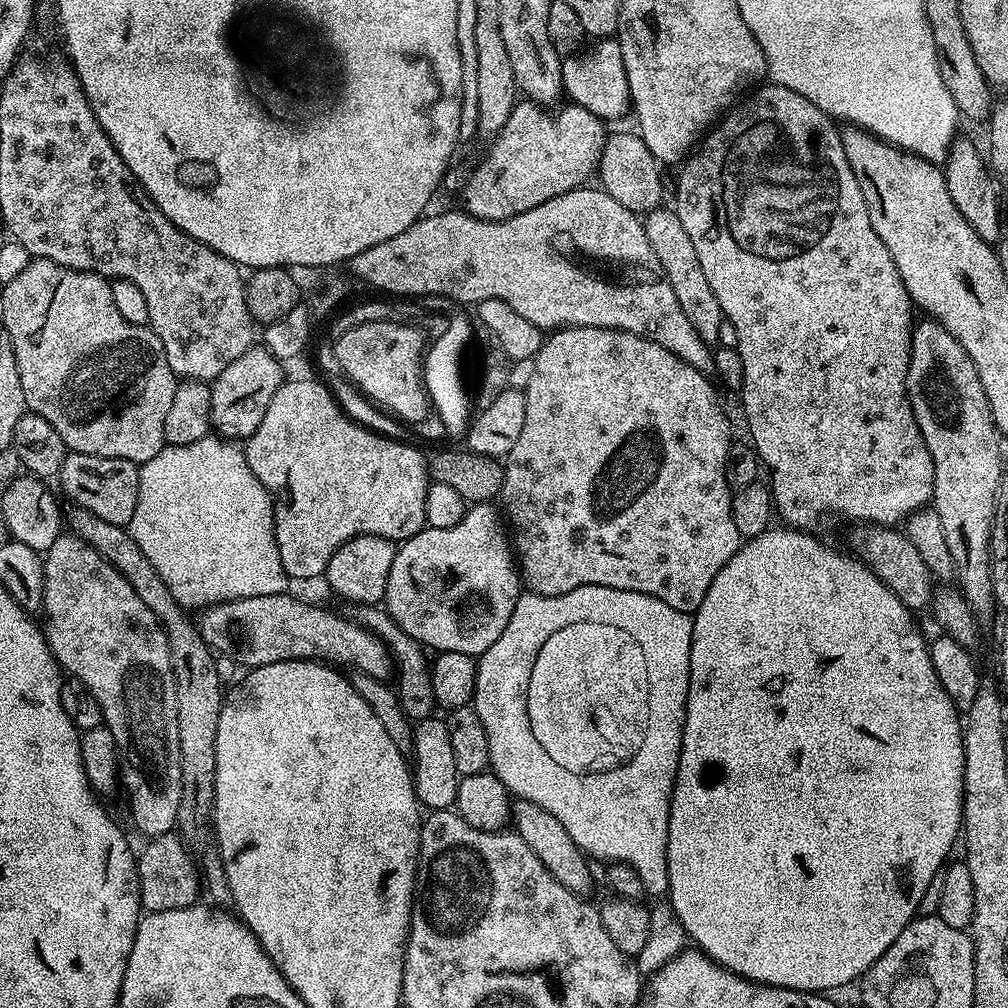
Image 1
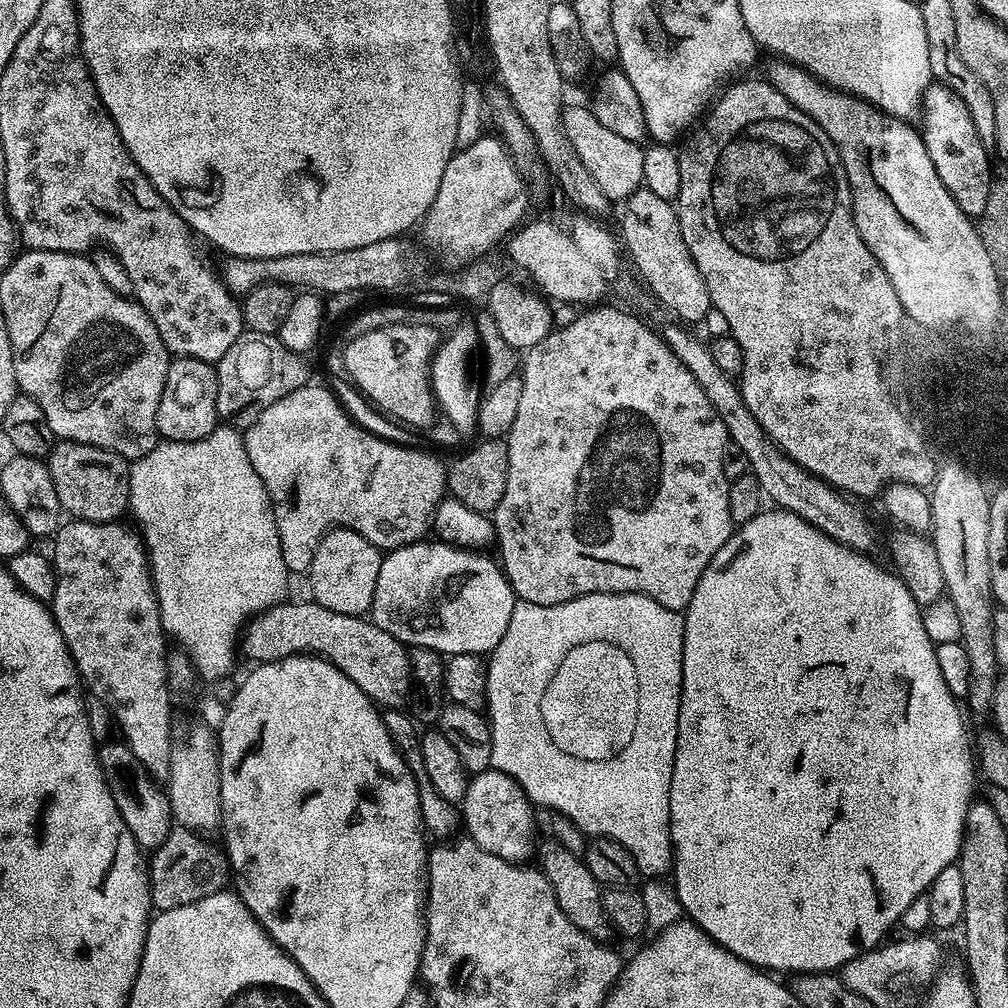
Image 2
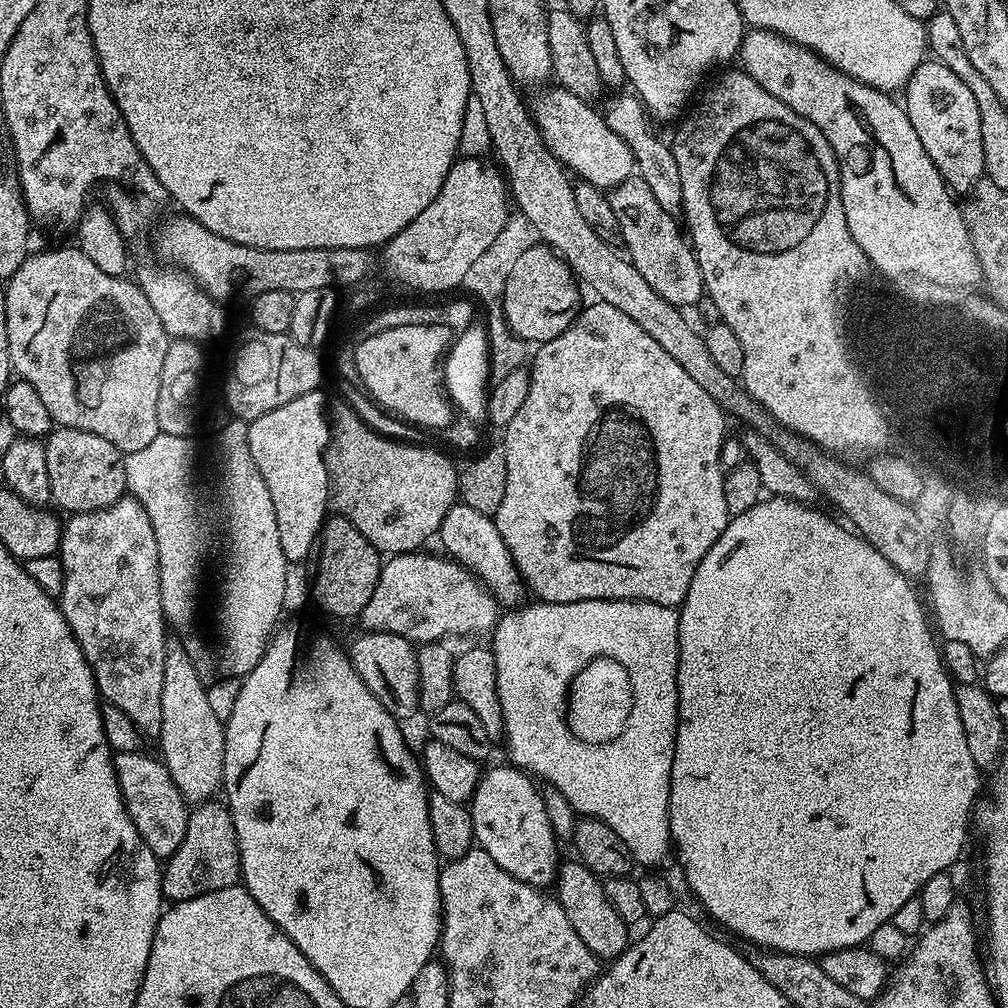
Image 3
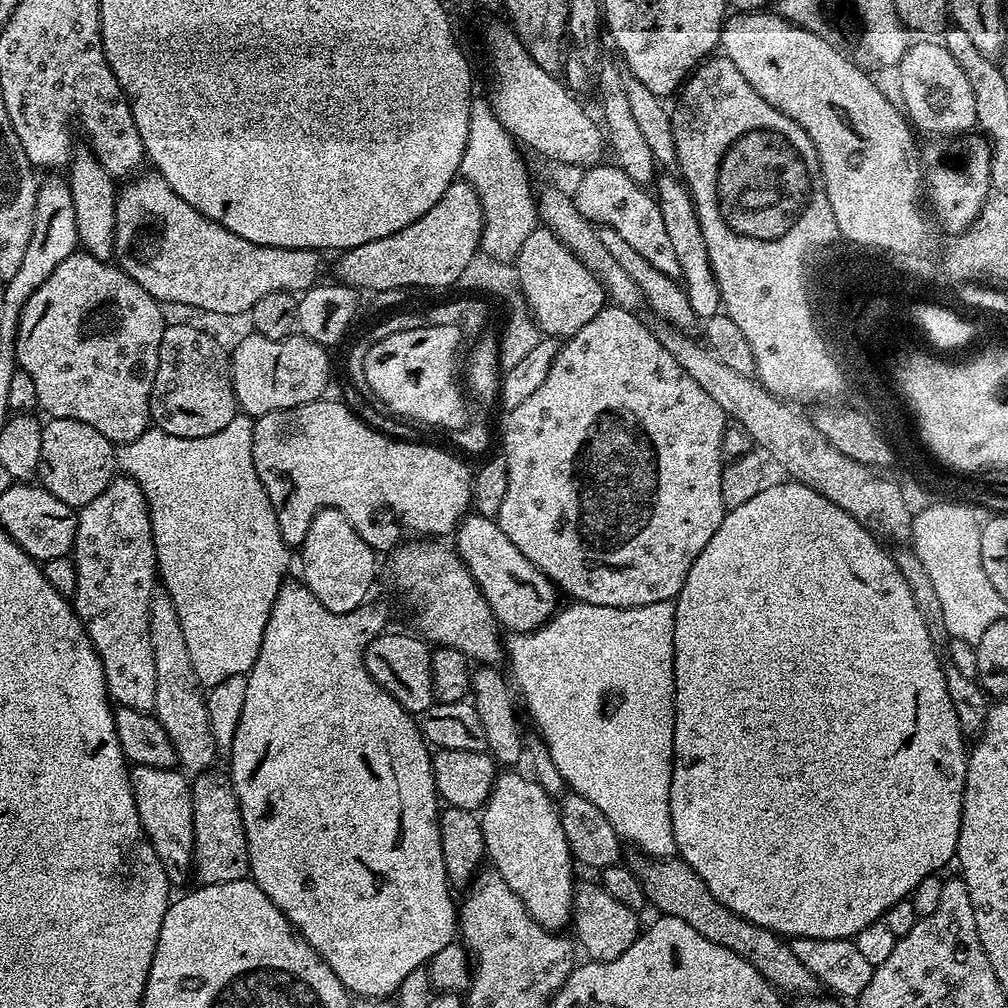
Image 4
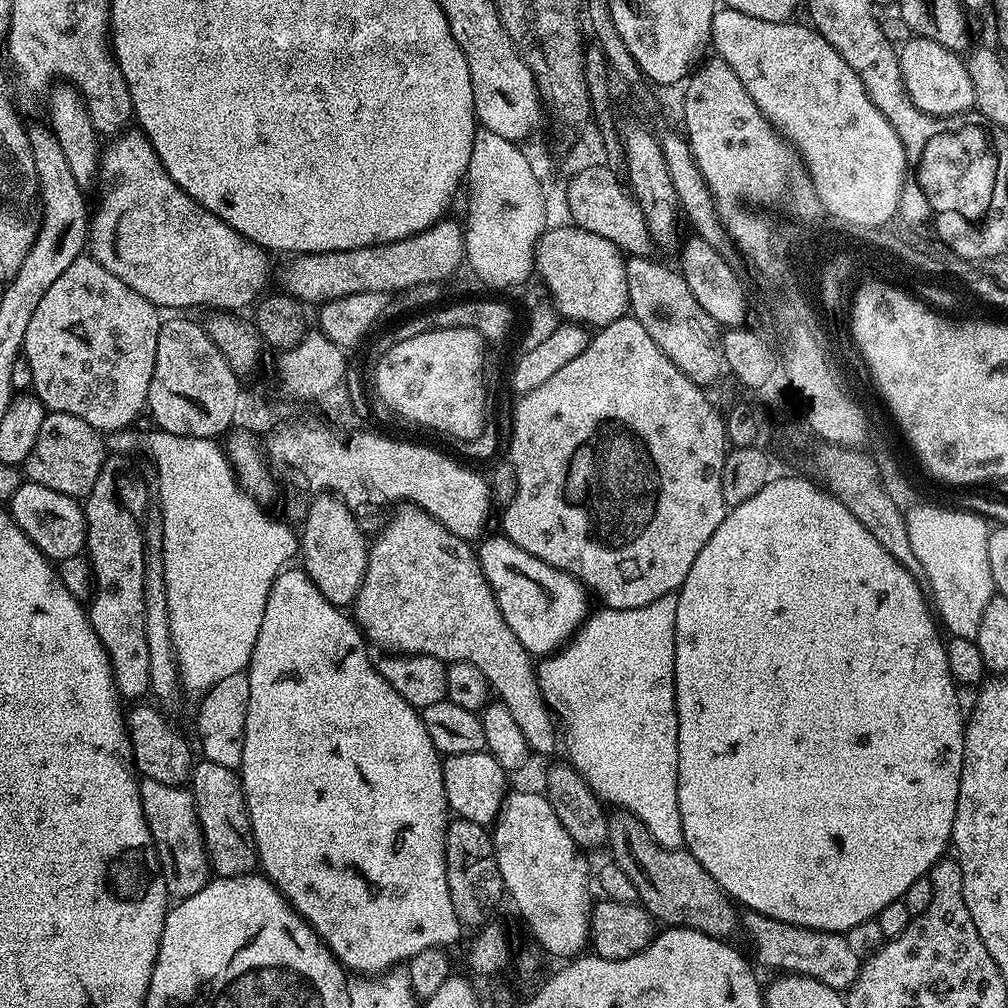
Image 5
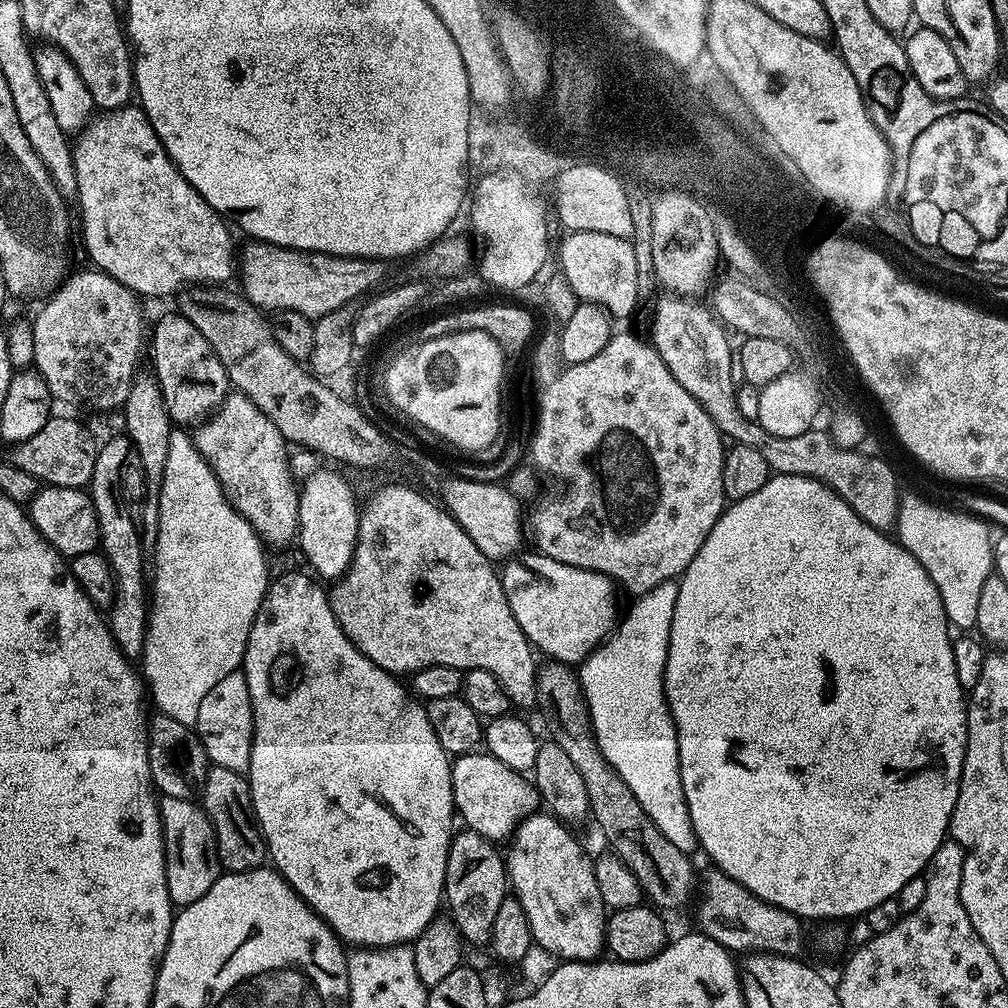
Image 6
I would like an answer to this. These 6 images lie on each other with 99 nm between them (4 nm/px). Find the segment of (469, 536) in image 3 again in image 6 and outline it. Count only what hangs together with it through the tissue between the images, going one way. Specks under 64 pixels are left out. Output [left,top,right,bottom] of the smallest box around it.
[500,555,618,666]

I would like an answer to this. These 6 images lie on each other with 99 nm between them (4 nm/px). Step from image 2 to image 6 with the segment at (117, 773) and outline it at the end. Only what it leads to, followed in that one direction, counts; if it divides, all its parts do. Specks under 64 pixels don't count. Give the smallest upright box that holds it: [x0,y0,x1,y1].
[160,795,222,905]

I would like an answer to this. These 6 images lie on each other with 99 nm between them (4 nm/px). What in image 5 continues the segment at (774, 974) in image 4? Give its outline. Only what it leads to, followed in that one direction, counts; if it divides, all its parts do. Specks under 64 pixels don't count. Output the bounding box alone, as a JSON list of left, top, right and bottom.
[606,811,737,938]

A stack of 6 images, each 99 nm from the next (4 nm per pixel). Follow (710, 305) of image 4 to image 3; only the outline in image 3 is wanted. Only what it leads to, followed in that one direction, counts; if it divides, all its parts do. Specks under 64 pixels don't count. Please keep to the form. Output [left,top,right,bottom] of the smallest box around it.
[602,93,683,216]

